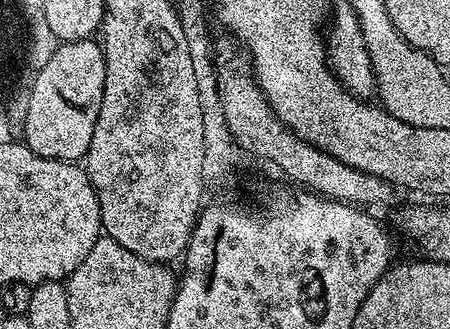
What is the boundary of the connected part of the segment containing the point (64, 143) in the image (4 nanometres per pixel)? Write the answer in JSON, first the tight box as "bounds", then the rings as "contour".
{"bounds":[24,39,106,161],"contour":[[[72,39],[59,42],[44,69],[40,69],[29,98],[24,142],[40,157],[78,161],[92,145],[104,97],[106,58],[101,42]]]}

